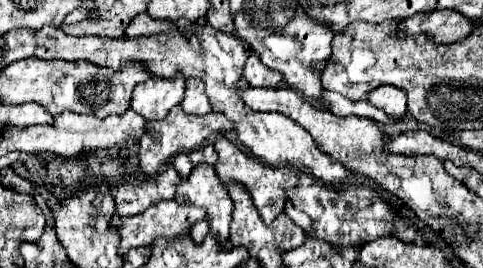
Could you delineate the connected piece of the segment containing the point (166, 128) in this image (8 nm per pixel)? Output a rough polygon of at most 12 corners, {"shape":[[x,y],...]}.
{"shape":[[219,113],[147,121],[139,167],[153,177],[167,159],[203,147],[231,125]]}

